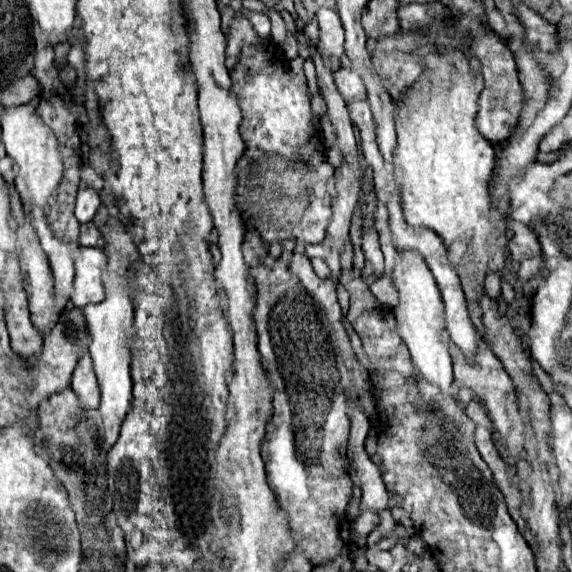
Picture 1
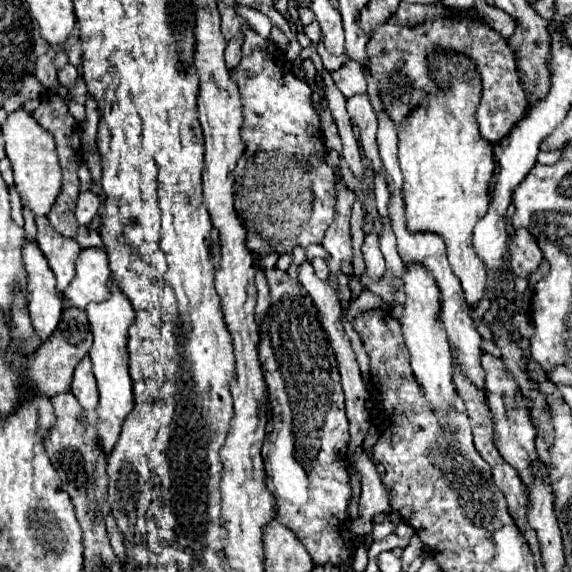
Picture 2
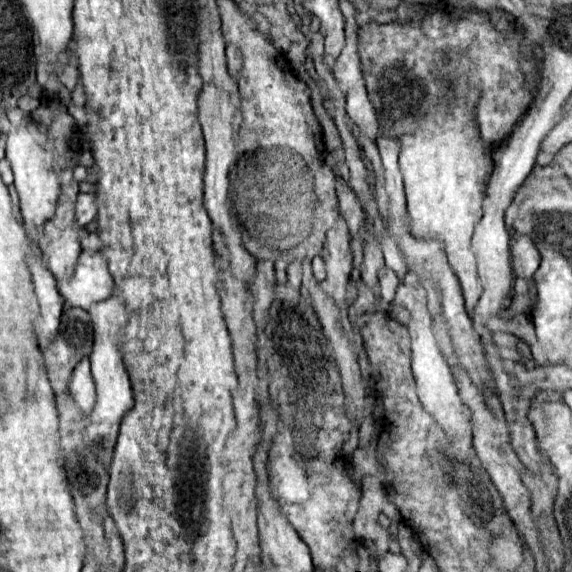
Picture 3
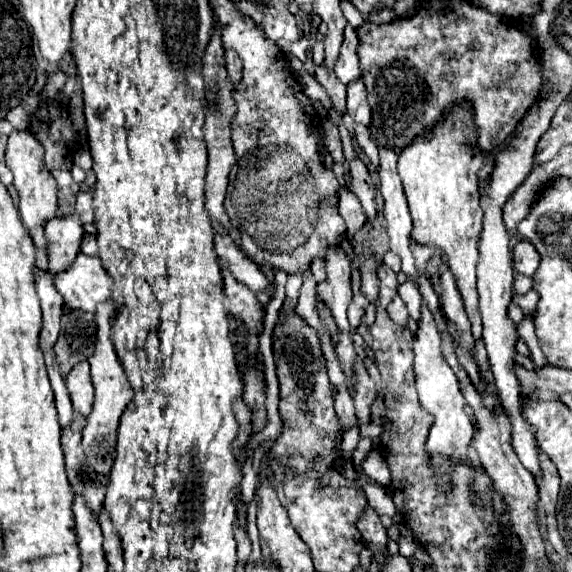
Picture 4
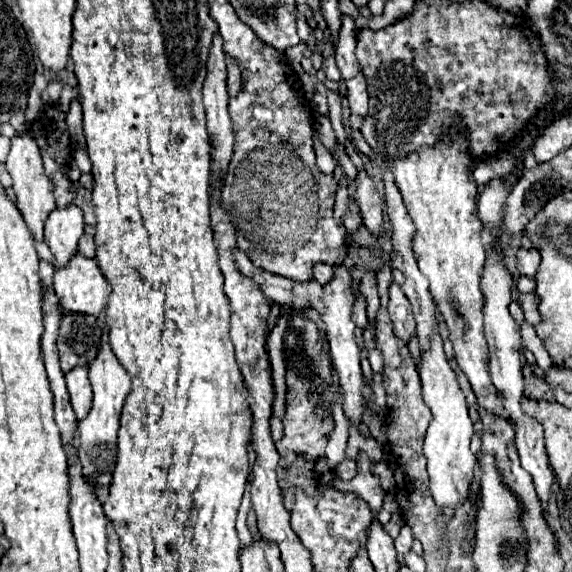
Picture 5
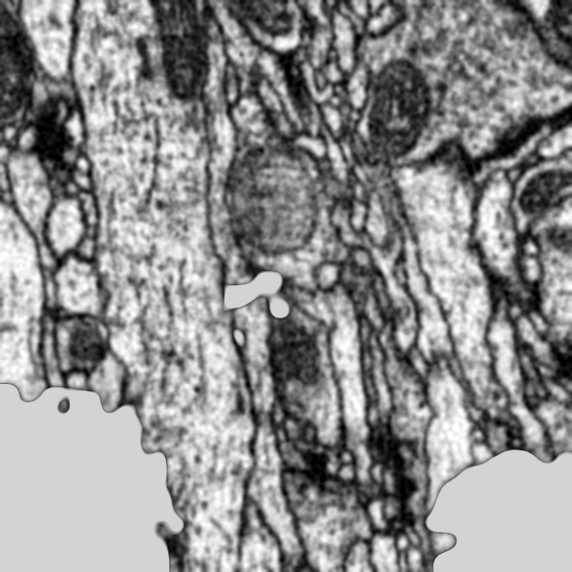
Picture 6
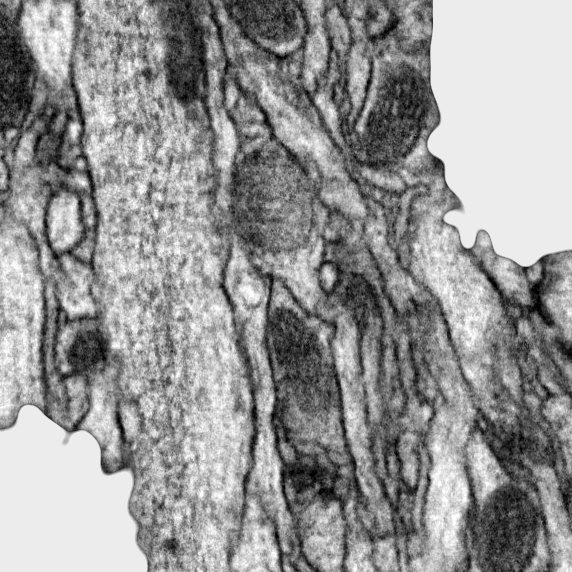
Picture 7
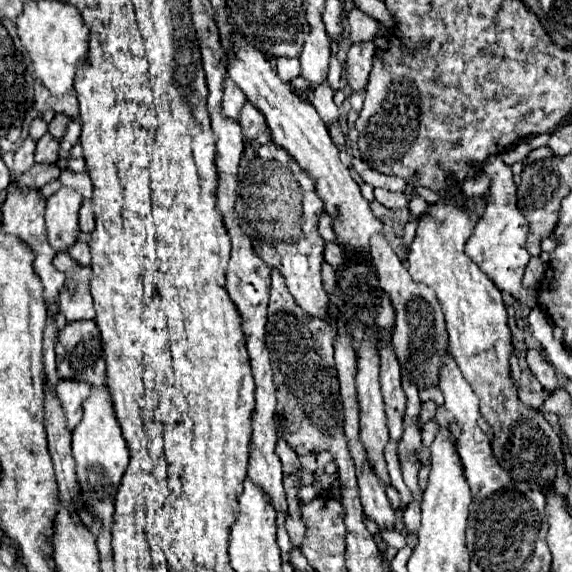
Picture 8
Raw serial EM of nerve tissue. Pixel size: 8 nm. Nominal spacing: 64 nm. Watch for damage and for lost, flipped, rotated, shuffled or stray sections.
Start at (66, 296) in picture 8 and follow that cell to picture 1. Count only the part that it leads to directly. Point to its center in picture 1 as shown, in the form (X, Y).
(89, 261)

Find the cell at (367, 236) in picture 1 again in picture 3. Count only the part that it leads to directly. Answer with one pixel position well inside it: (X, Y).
(374, 259)

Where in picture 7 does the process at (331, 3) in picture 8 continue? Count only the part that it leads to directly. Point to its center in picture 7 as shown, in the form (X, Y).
(340, 35)

